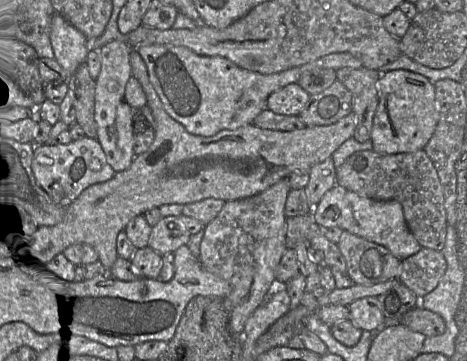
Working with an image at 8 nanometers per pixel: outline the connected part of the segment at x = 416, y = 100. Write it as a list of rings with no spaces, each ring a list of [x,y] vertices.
[[[393,70],[380,76],[376,84],[378,106],[373,117],[370,141],[372,150],[380,154],[411,153],[423,150],[432,137],[439,120],[434,83],[407,70]]]

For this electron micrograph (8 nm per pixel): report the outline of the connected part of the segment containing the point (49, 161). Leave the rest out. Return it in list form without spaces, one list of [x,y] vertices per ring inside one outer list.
[[[87,136],[79,140],[73,140],[69,144],[47,145],[36,144],[33,150],[32,172],[37,184],[48,194],[57,205],[67,207],[88,187],[110,180],[115,171],[107,163],[106,155],[97,141]]]

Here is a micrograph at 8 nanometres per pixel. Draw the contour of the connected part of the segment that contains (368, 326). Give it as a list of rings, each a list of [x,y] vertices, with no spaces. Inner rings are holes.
[[[367,296],[355,300],[349,306],[349,320],[362,331],[381,331],[388,327],[382,326],[386,317],[379,308],[376,296]]]

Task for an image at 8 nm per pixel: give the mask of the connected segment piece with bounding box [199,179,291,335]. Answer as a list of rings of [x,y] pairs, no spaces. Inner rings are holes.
[[[282,179],[259,194],[227,201],[219,214],[203,228],[204,236],[200,245],[199,260],[206,270],[226,280],[232,287],[231,293],[224,298],[224,305],[229,315],[230,330],[235,335],[243,332],[248,318],[277,287],[276,269],[287,248],[284,207],[290,190],[288,182]]]

